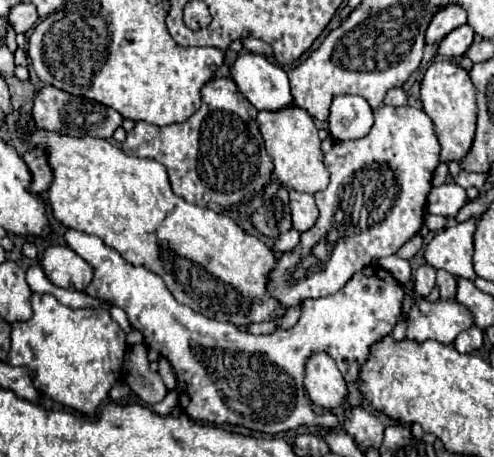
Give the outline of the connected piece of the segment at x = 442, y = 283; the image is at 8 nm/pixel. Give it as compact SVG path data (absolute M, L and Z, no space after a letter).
M438 270L438 278L436 278L438 286L440 286L440 298L448 296L448 298L454 298L454 292L456 292L456 276L446 272L446 270Z

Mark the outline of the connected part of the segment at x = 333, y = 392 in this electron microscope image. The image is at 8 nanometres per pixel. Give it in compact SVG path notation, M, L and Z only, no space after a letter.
M316 352L308 358L304 388L310 400L322 408L336 408L346 398L346 382L326 352Z

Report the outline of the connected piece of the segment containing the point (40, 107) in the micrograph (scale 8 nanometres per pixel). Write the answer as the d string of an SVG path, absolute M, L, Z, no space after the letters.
M46 84L42 90L38 90L38 94L34 98L32 116L34 116L34 122L46 130L58 130L58 132L64 132L70 136L86 136L88 134L88 136L106 138L106 140L110 140L114 130L122 124L122 116L116 110L112 110L104 104L92 102L88 98L72 96L64 90L50 86L50 84Z

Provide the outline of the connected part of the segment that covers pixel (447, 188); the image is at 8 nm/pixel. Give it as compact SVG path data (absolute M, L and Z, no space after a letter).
M448 182L448 184L442 184L442 186L430 190L426 210L428 210L428 214L438 214L438 216L444 216L444 218L454 218L458 214L458 210L466 202L468 202L466 190L460 188L454 182Z

